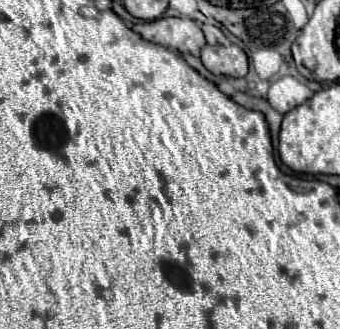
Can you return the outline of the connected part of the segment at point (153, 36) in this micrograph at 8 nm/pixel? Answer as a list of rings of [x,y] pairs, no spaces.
[[[158,18],[152,22],[138,22],[132,28],[148,42],[190,52],[194,56],[206,46],[202,30],[190,18]]]

